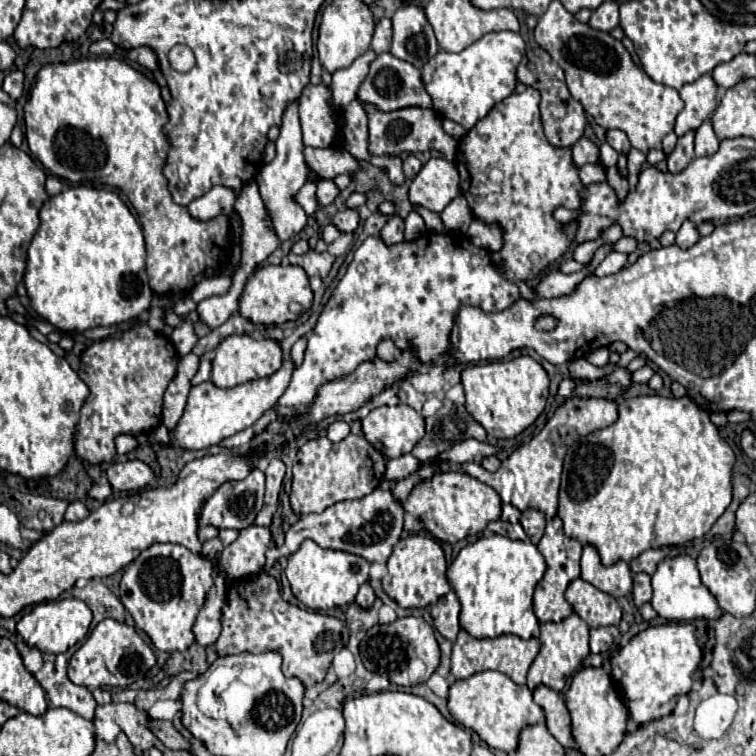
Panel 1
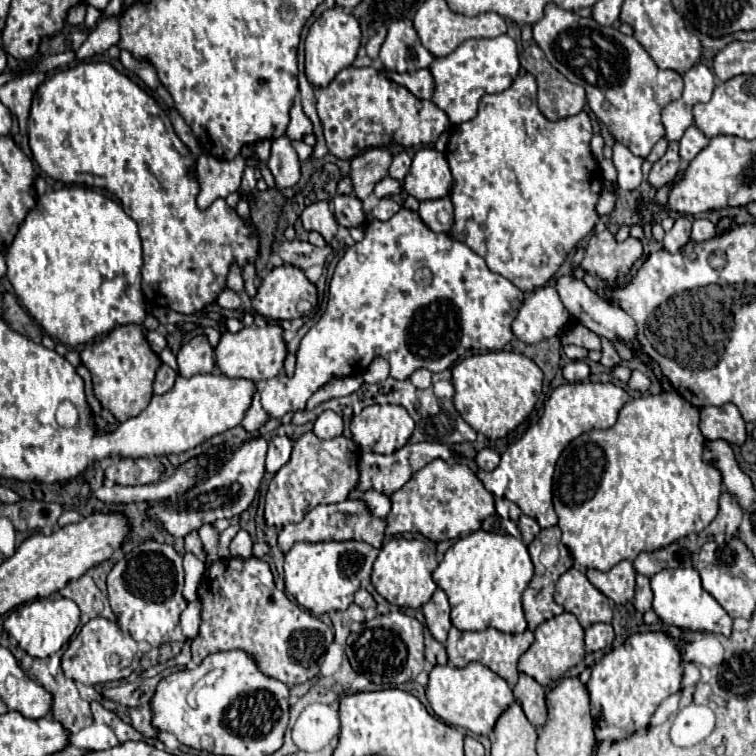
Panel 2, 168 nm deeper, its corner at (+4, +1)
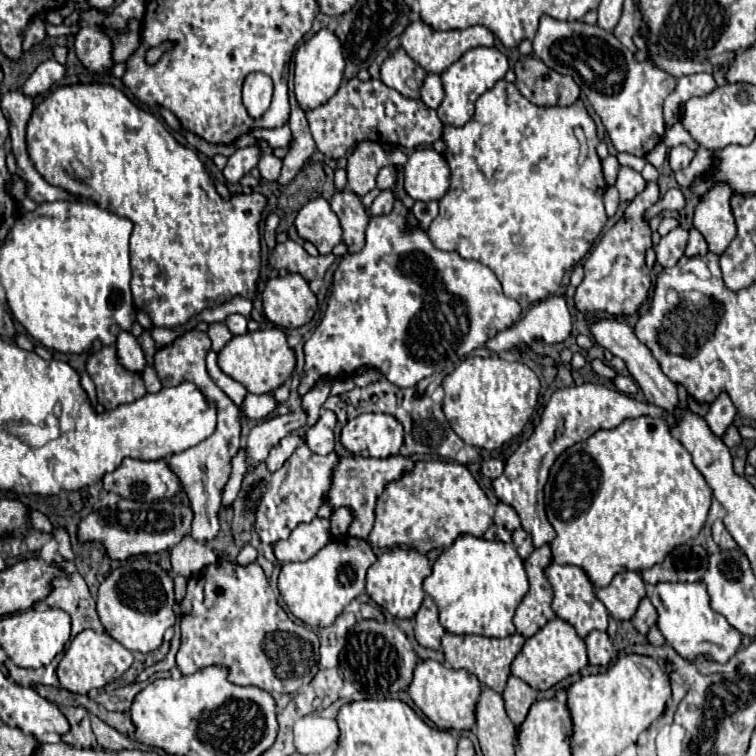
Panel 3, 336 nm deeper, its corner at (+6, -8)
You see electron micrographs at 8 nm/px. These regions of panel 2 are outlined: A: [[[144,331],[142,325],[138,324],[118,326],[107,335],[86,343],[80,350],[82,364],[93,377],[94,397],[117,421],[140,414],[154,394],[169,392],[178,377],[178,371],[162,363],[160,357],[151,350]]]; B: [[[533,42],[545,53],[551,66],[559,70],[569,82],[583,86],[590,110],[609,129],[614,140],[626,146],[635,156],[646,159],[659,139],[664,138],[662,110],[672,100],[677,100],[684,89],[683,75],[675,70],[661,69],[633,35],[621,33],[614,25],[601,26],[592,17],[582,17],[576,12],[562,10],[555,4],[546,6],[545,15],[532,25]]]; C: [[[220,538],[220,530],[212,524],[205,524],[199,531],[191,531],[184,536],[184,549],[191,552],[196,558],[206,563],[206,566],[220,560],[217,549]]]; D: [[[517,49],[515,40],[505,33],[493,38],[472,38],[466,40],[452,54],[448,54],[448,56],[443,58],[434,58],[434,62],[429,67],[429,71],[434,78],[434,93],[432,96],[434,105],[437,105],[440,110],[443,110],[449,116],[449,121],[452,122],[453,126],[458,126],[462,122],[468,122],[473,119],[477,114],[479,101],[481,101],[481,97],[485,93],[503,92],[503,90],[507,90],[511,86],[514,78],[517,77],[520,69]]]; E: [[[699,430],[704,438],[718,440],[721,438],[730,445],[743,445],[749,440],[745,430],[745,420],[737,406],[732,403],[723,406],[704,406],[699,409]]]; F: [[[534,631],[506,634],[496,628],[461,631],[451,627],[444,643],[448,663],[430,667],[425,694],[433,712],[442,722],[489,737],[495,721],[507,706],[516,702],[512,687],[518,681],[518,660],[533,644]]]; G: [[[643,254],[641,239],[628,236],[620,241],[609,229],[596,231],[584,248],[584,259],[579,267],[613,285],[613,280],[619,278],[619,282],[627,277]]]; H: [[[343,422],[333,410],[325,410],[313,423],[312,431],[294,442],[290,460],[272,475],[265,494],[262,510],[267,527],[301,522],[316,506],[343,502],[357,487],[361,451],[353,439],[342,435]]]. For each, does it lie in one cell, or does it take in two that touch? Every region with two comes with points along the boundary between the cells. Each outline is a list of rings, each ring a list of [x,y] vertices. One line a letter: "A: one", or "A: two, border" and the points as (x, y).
A: two, border (161, 362), (152, 383), (154, 393)
B: one
C: two, border (198, 531), (199, 539), (204, 548), (206, 562)
D: one
E: one
F: two, border (447, 663), (461, 667), (469, 661), (478, 661), (500, 675), (512, 686)
G: one
H: two, border (311, 431), (321, 439), (330, 439), (336, 435), (341, 435)

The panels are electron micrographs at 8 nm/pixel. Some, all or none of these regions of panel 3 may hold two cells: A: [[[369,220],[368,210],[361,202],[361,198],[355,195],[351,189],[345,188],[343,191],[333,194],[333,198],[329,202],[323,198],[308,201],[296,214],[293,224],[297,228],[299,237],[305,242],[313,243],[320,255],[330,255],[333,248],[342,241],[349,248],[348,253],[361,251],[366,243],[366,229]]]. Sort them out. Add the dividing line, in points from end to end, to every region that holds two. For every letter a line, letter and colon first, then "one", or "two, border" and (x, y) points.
A: two, border (328, 202), (340, 224), (342, 240)

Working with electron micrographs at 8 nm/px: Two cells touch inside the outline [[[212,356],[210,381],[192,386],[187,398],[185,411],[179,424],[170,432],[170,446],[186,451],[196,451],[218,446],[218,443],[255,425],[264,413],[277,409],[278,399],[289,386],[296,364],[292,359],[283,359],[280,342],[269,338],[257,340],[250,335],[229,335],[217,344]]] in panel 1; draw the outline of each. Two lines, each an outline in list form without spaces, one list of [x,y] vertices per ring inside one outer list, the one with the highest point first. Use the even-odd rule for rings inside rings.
[[[245,334],[225,337],[217,344],[214,353],[210,380],[220,388],[231,388],[247,381],[273,375],[281,368],[284,354],[280,342],[272,338],[260,341]]]
[[[283,359],[281,368],[269,377],[254,379],[231,388],[216,387],[206,381],[192,386],[185,411],[179,424],[170,432],[170,446],[186,451],[196,451],[218,446],[218,443],[255,425],[264,413],[277,409],[278,399],[289,386],[296,364],[292,359]]]

